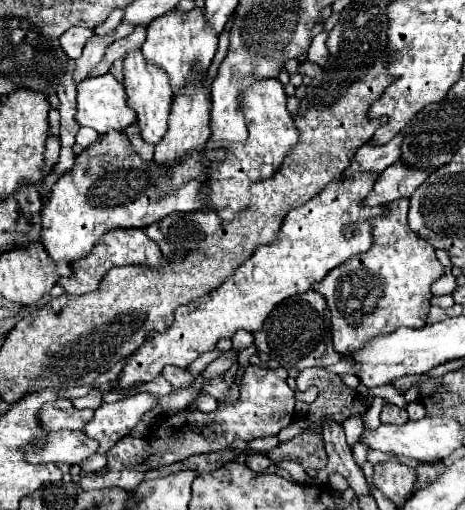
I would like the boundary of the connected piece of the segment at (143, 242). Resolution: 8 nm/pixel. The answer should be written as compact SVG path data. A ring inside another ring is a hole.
M111 229L107 231L107 235L101 235L99 243L95 243L93 251L83 257L77 259L77 263L73 263L73 275L71 277L61 277L57 283L65 289L65 293L73 293L73 295L83 295L83 293L91 293L97 289L99 281L103 279L103 275L111 269L111 267L119 267L119 265L145 265L145 267L161 267L165 265L165 257L161 255L159 247L155 241L151 241L143 229L135 229L135 231L123 231L123 229Z

